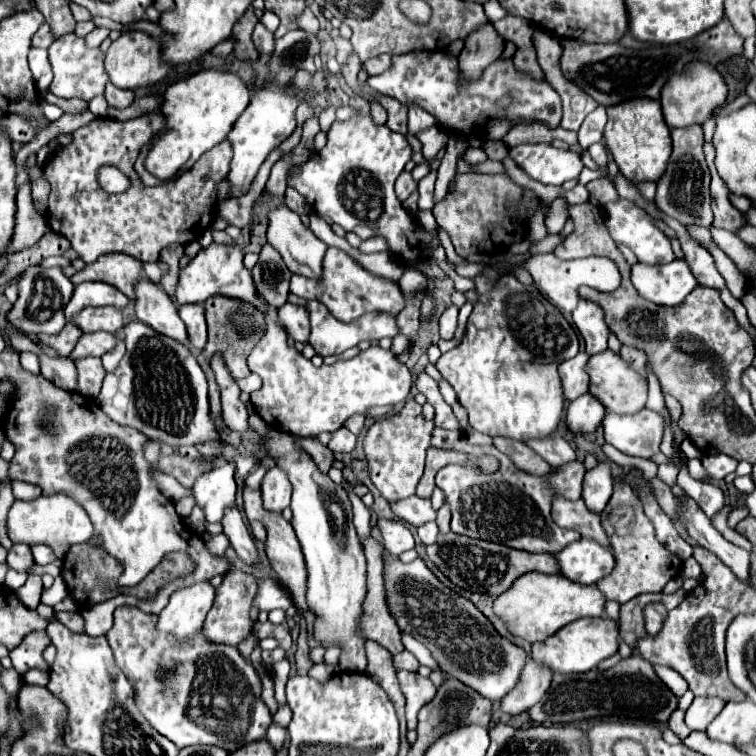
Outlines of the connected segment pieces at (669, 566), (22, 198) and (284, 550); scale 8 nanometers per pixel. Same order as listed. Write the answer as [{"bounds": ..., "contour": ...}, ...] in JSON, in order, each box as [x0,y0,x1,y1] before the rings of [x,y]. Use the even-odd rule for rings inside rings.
[{"bounds":[596,484,682,604],"contour":[[[614,484],[614,494],[606,506],[606,512],[602,512],[602,526],[612,542],[612,552],[616,558],[614,570],[596,582],[606,600],[624,604],[644,592],[662,592],[666,582],[680,574],[682,562],[672,552],[662,548],[662,544],[656,540],[654,526],[644,514],[642,502],[630,486]]]},{"bounds":[6,180,48,254],"contour":[[[30,180],[24,182],[20,188],[18,188],[18,194],[16,194],[16,226],[14,226],[14,236],[6,248],[6,254],[16,254],[28,246],[34,246],[42,234],[48,228],[46,224],[46,218],[40,216],[34,206],[32,206],[32,192],[30,192]]]},{"bounds":[244,490,310,612],"contour":[[[244,490],[244,512],[246,512],[246,518],[252,522],[252,520],[260,520],[268,532],[268,538],[266,538],[266,556],[268,556],[268,562],[272,566],[272,570],[276,572],[278,576],[278,582],[288,590],[292,602],[302,610],[302,612],[308,612],[310,608],[306,606],[306,578],[308,578],[308,572],[306,572],[306,562],[304,562],[304,554],[302,554],[302,548],[300,548],[300,542],[294,534],[294,528],[288,520],[284,520],[280,514],[276,512],[266,512],[262,508],[262,498],[260,498],[260,492],[258,490]]]}]

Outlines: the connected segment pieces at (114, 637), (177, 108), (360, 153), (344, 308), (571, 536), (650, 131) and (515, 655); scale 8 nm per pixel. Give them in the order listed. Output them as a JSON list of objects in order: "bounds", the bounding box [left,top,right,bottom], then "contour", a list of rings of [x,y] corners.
[{"bounds":[106,606,272,752],"contour":[[[120,606],[114,610],[114,626],[106,632],[108,642],[114,650],[116,664],[122,668],[126,678],[134,686],[134,700],[146,720],[168,740],[172,740],[178,748],[186,746],[220,746],[228,752],[234,752],[250,742],[262,740],[266,736],[268,726],[272,724],[272,716],[262,704],[260,698],[260,676],[252,664],[248,664],[240,652],[232,646],[212,644],[204,640],[204,634],[198,632],[190,640],[178,642],[172,636],[158,634],[154,614],[144,614],[134,606]]]},{"bounds":[144,70,250,180],"contour":[[[202,70],[170,84],[160,104],[160,112],[166,118],[166,130],[162,140],[156,136],[150,144],[144,168],[160,180],[170,180],[182,170],[190,170],[204,152],[226,140],[228,132],[232,130],[238,116],[246,110],[248,102],[250,92],[246,84],[230,72]]]},{"bounds":[288,116,440,264],"contour":[[[352,116],[344,122],[334,122],[328,130],[326,146],[316,152],[306,164],[300,164],[300,174],[288,178],[288,186],[296,188],[314,212],[328,218],[330,222],[340,224],[346,232],[360,234],[362,240],[382,236],[390,248],[390,252],[402,258],[406,264],[414,264],[418,260],[428,260],[432,252],[440,246],[438,228],[426,230],[424,226],[414,226],[414,218],[404,212],[404,206],[394,194],[394,182],[398,174],[404,170],[404,164],[412,158],[412,148],[404,134],[392,132],[388,126],[376,126],[370,116]]]},{"bounds":[290,246,404,322],"contour":[[[332,246],[326,250],[324,260],[322,260],[322,276],[316,280],[316,278],[309,279],[302,275],[292,274],[290,292],[305,300],[318,300],[340,322],[352,322],[366,312],[398,314],[404,308],[404,298],[394,282],[372,276],[362,266],[358,266],[346,252]]]},{"bounds":[430,428,582,554],"contour":[[[434,428],[430,446],[444,450],[462,450],[470,454],[492,454],[500,460],[500,470],[488,476],[466,472],[460,466],[444,466],[436,474],[436,486],[444,492],[444,502],[448,502],[452,512],[452,532],[498,542],[516,550],[548,554],[556,554],[570,542],[582,538],[576,530],[564,530],[550,518],[552,504],[544,502],[544,476],[534,476],[518,470],[514,462],[494,446],[474,446],[464,434],[456,430]]]},{"bounds":[604,98,672,182],"contour":[[[634,98],[626,100],[616,106],[606,108],[608,122],[604,128],[604,140],[608,150],[614,156],[614,162],[618,164],[620,172],[630,182],[642,182],[642,180],[660,180],[662,170],[666,170],[670,152],[672,152],[672,140],[670,140],[670,128],[666,126],[662,118],[660,100],[650,98]]]},{"bounds":[382,556,528,700],"contour":[[[382,556],[382,562],[386,604],[398,628],[422,642],[448,676],[474,688],[488,700],[504,698],[518,682],[528,654],[504,640],[470,600],[446,588],[420,558],[404,564],[398,558]]]}]

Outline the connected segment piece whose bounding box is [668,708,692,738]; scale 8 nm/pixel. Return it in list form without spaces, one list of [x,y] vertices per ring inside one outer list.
[[[674,710],[672,712],[672,716],[670,716],[670,720],[668,720],[668,728],[674,732],[674,734],[678,734],[680,738],[684,738],[684,736],[688,736],[692,730],[690,728],[686,728],[686,724],[684,724],[684,710]]]

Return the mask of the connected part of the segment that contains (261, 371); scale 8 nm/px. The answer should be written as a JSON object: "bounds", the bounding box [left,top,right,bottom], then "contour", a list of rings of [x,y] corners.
{"bounds":[248,316,412,438],"contour":[[[266,316],[266,334],[248,358],[248,366],[262,378],[262,388],[250,394],[250,402],[258,416],[278,428],[280,432],[292,432],[298,438],[318,436],[322,432],[334,432],[354,414],[364,414],[370,406],[402,404],[412,386],[410,370],[400,364],[392,352],[380,346],[370,346],[356,358],[336,362],[332,366],[314,366],[300,352],[290,350],[286,344],[286,332],[278,328]]]}

